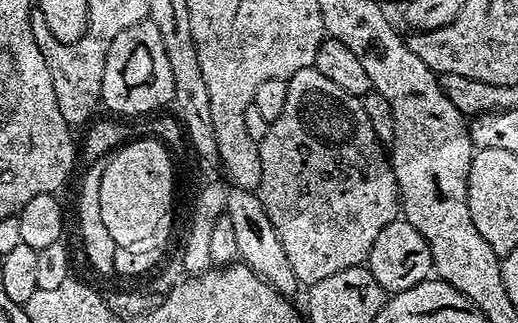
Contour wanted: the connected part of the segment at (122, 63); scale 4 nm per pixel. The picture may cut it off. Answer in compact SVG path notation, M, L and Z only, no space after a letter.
M147 18L138 25L130 25L130 29L122 29L122 33L110 41L110 49L106 53L106 65L102 69L101 104L105 108L108 106L112 110L109 112L116 117L144 117L167 108L164 106L172 103L173 93L174 76L170 74L170 60L162 46L158 25Z

